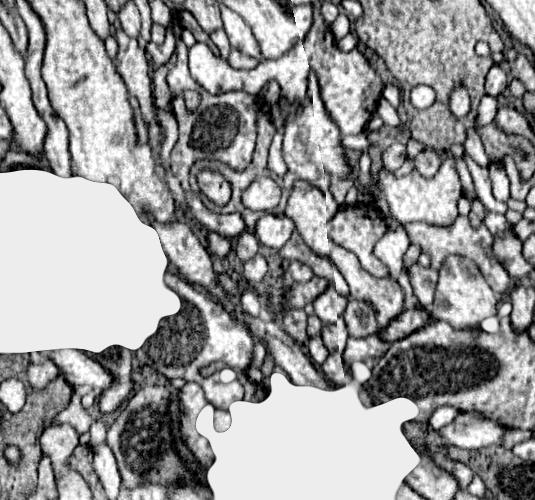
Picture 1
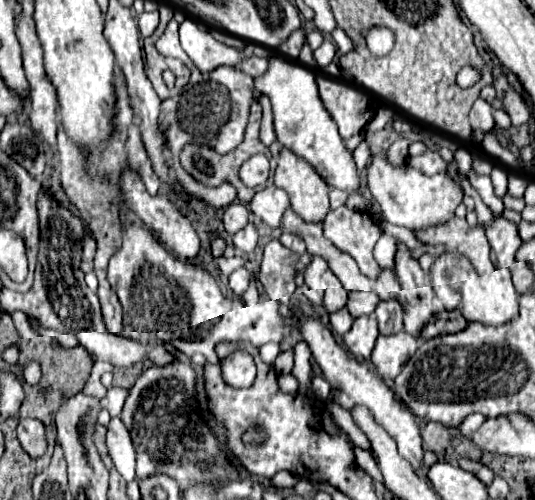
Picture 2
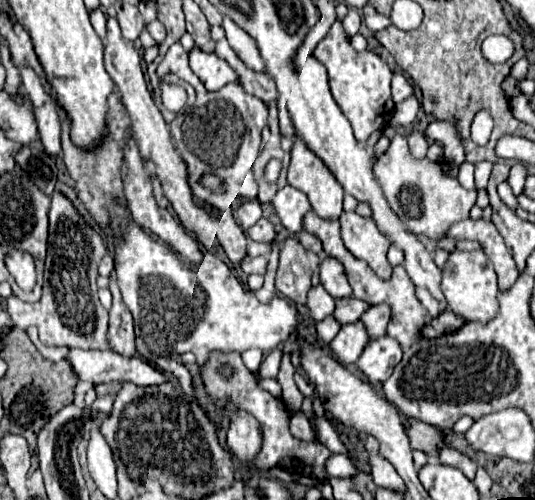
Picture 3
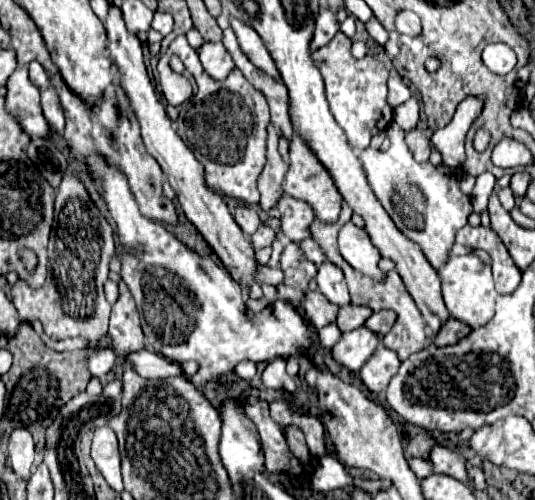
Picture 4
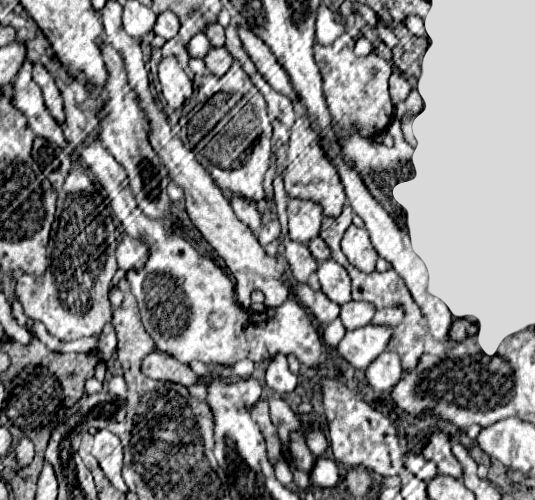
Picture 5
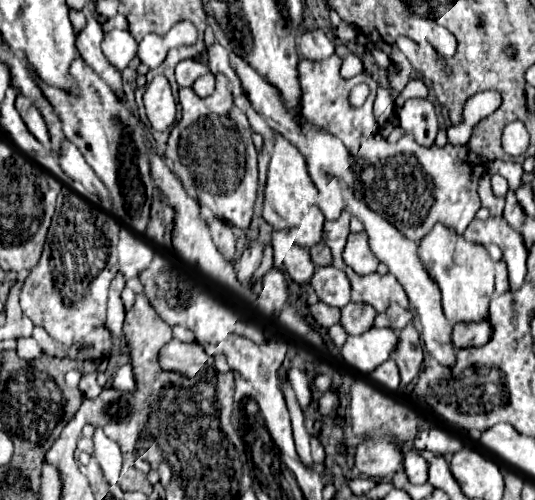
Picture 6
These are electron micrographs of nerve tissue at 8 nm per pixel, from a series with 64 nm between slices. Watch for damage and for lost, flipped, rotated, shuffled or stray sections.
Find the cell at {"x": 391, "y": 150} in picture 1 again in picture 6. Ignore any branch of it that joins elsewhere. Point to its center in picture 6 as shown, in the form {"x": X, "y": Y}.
{"x": 419, "y": 116}

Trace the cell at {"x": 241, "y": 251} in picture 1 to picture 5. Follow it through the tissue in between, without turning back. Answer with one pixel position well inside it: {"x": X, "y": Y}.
{"x": 249, "y": 215}

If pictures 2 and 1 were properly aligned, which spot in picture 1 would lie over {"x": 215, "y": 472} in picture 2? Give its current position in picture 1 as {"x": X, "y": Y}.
{"x": 201, "y": 492}

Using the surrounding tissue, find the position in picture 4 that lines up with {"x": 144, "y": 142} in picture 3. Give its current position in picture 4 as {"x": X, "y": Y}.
{"x": 147, "y": 133}

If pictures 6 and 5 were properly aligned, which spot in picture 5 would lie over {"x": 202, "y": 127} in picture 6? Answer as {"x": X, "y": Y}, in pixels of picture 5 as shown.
{"x": 217, "y": 107}

